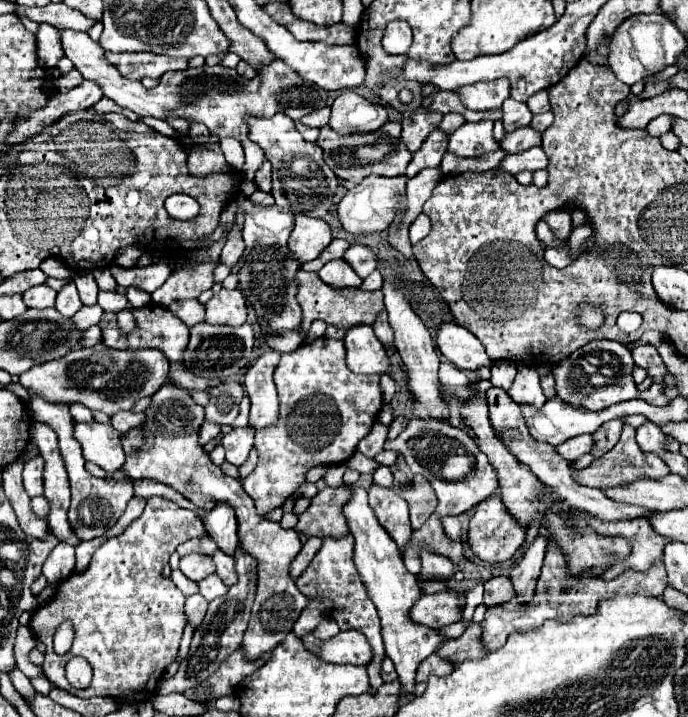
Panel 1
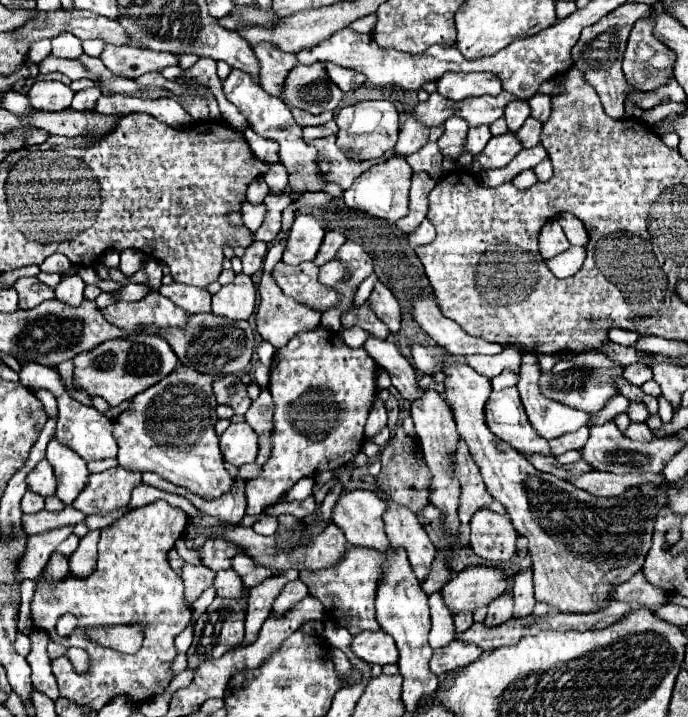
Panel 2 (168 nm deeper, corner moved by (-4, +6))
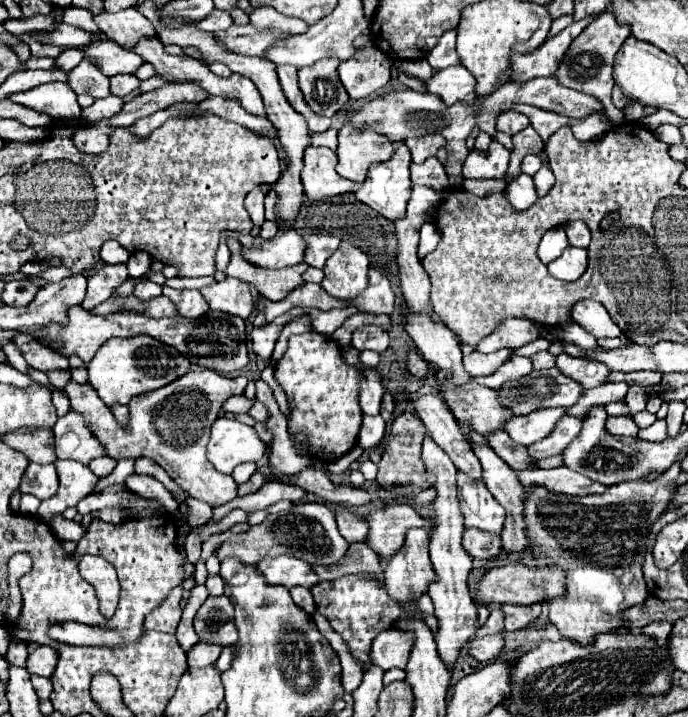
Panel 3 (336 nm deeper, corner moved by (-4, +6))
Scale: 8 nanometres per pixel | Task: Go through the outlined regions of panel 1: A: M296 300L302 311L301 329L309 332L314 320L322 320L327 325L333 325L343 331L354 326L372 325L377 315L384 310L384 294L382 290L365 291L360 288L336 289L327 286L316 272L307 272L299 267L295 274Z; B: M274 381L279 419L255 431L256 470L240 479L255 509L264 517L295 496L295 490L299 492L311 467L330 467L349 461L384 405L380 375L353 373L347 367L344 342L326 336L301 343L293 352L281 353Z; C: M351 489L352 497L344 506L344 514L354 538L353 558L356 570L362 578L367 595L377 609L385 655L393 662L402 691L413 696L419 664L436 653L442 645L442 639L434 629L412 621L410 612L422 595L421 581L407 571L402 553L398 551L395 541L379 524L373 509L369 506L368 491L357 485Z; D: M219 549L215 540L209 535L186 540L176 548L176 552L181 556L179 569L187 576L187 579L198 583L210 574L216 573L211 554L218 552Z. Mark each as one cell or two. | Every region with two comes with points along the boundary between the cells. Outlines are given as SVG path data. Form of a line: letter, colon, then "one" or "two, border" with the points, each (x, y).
A: one
B: one
C: one
D: two, border (210, 554), (193, 552), (186, 553), (181, 557)

